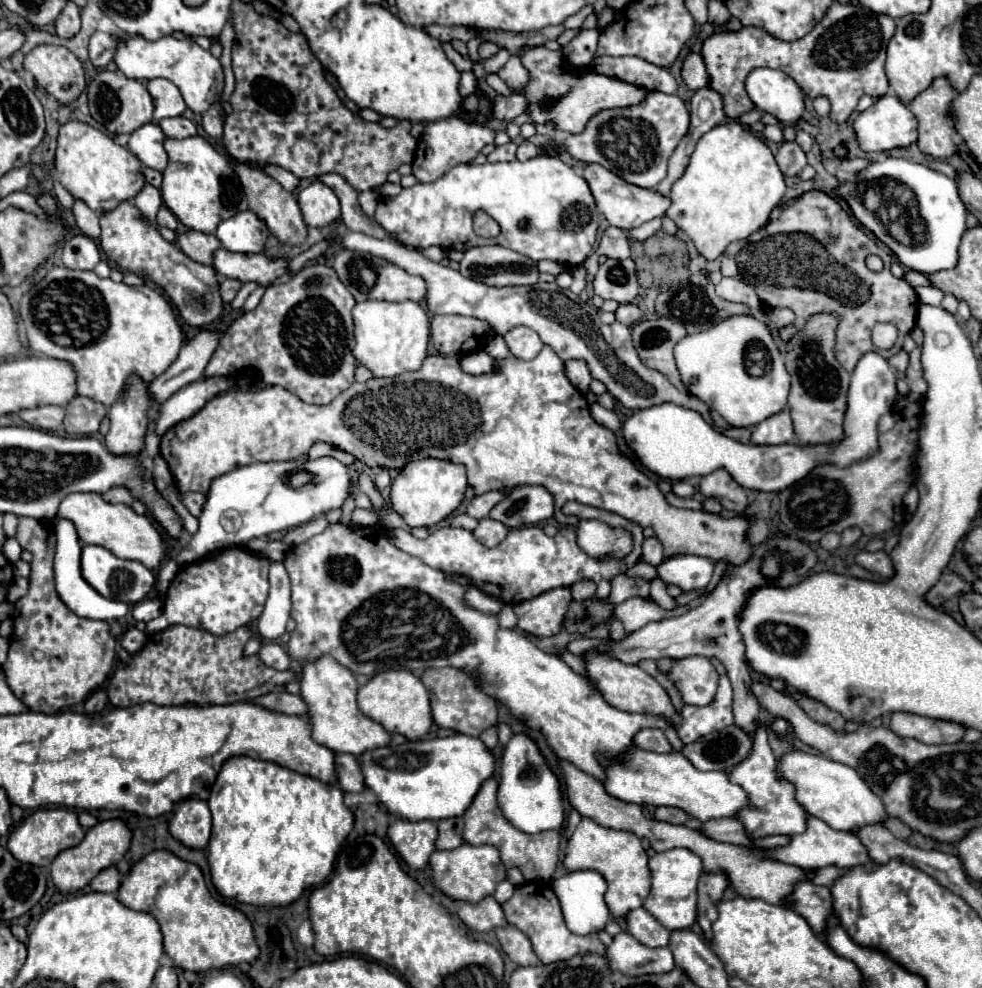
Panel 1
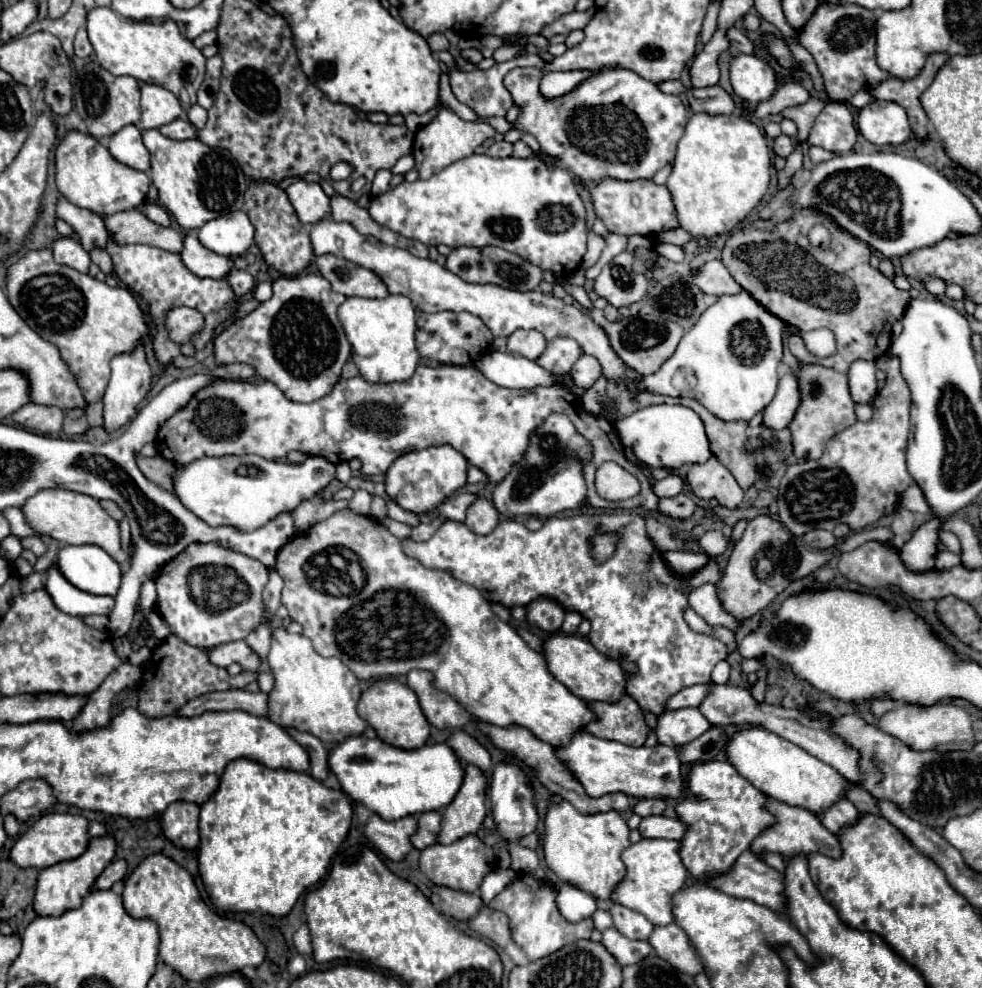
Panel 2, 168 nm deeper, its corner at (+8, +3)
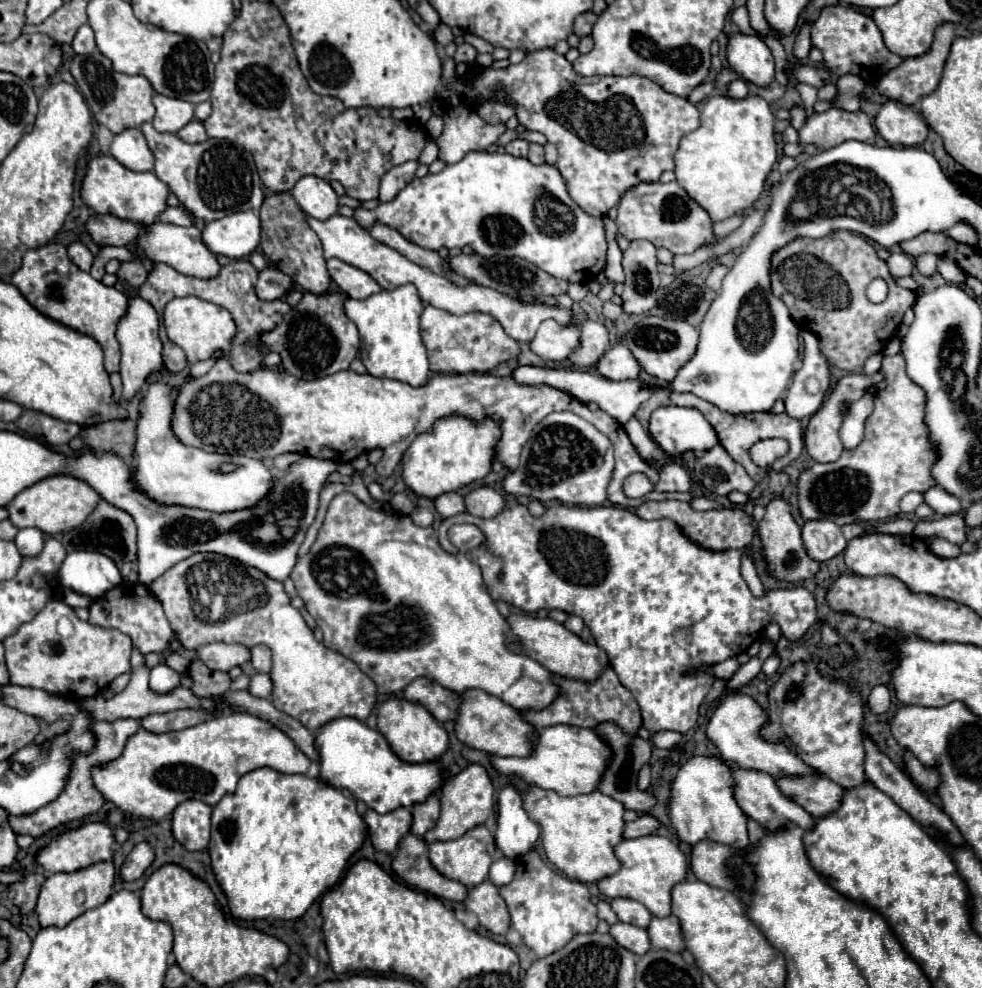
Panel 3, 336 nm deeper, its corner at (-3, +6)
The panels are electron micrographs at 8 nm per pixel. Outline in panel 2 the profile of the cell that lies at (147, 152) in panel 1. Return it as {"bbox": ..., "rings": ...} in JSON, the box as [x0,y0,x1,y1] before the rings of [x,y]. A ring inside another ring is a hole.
{"bbox":[109,125,151,171],"rings":[[[127,125],[121,131],[117,131],[111,137],[109,151],[117,161],[133,169],[139,169],[139,171],[151,169],[151,155],[149,155],[149,149],[143,145],[141,129],[137,125]]]}

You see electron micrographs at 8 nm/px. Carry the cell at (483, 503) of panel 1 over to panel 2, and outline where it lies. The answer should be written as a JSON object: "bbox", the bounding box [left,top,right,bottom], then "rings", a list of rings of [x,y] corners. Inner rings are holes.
{"bbox":[439,493,477,521],"rings":[[[459,493],[459,495],[451,495],[447,501],[443,501],[439,505],[439,515],[443,515],[445,519],[453,519],[453,521],[465,521],[465,513],[469,509],[469,505],[477,499],[475,493]]]}

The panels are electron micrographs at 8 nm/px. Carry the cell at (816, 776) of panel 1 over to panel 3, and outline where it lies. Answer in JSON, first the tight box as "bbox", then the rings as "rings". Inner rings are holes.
{"bbox":[706,692,810,776],"rings":[[[730,692],[718,700],[714,714],[706,724],[706,738],[716,744],[722,760],[734,762],[742,768],[758,768],[770,776],[778,776],[778,772],[810,772],[810,768],[806,768],[806,764],[802,764],[786,744],[768,742],[760,736],[758,728],[762,726],[762,720],[766,720],[766,714],[752,696]]]}

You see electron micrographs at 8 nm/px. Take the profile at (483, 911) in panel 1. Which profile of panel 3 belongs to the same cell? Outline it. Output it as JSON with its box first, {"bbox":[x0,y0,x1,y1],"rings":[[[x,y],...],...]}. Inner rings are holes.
{"bbox":[392,834,468,902],"rings":[[[406,834],[400,842],[398,852],[394,854],[392,870],[396,872],[396,876],[400,876],[410,886],[416,886],[418,890],[430,892],[442,900],[462,902],[468,888],[464,884],[458,884],[456,880],[448,880],[446,876],[442,876],[430,864],[426,854],[426,842],[420,836]]]}

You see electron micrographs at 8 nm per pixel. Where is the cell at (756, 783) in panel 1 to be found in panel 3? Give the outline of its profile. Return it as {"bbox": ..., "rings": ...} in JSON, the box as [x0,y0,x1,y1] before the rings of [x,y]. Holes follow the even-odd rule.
{"bbox":[666,756,746,848],"rings":[[[694,756],[686,760],[670,784],[670,798],[666,802],[672,828],[686,844],[694,840],[714,840],[734,848],[746,848],[746,814],[732,798],[732,780],[724,762],[716,756]]]}

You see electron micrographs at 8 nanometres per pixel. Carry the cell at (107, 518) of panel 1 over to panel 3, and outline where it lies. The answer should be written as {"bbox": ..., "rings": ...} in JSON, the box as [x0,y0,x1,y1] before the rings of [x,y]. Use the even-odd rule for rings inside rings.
{"bbox":[6,474,100,534],"rings":[[[54,474],[32,484],[30,488],[24,488],[6,506],[6,510],[8,510],[8,520],[16,528],[34,526],[42,528],[42,532],[46,534],[58,534],[58,532],[68,532],[70,528],[82,524],[82,520],[86,520],[86,516],[90,516],[90,512],[96,508],[98,498],[100,498],[98,492],[88,482],[70,474]]]}

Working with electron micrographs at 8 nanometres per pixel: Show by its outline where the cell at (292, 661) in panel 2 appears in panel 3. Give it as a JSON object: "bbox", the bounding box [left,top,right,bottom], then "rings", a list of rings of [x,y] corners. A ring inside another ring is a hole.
{"bbox":[150,554,378,732],"rings":[[[194,554],[158,576],[150,584],[150,590],[164,606],[166,618],[184,650],[194,650],[198,644],[210,642],[244,644],[246,648],[256,644],[268,646],[272,650],[272,704],[300,720],[310,732],[334,718],[352,716],[366,720],[372,712],[378,694],[376,684],[352,660],[316,642],[300,610],[290,604],[282,582],[228,556]],[[204,588],[210,592],[208,600],[202,600]],[[216,594],[224,596],[226,602],[236,600],[236,604],[252,606],[208,606],[214,604],[212,598]]]}

